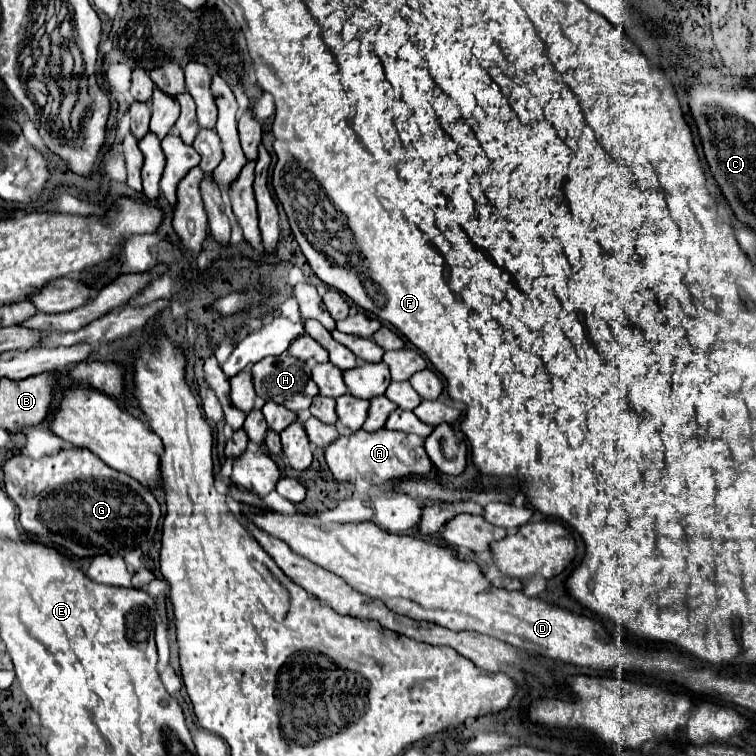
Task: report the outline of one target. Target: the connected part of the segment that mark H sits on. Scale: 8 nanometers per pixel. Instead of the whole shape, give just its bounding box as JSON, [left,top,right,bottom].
[252,354,318,412]

